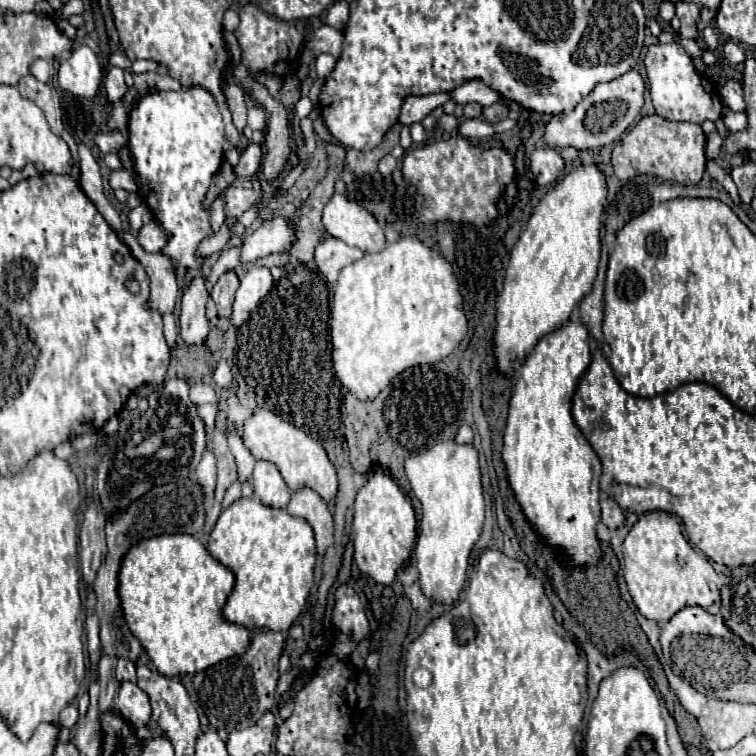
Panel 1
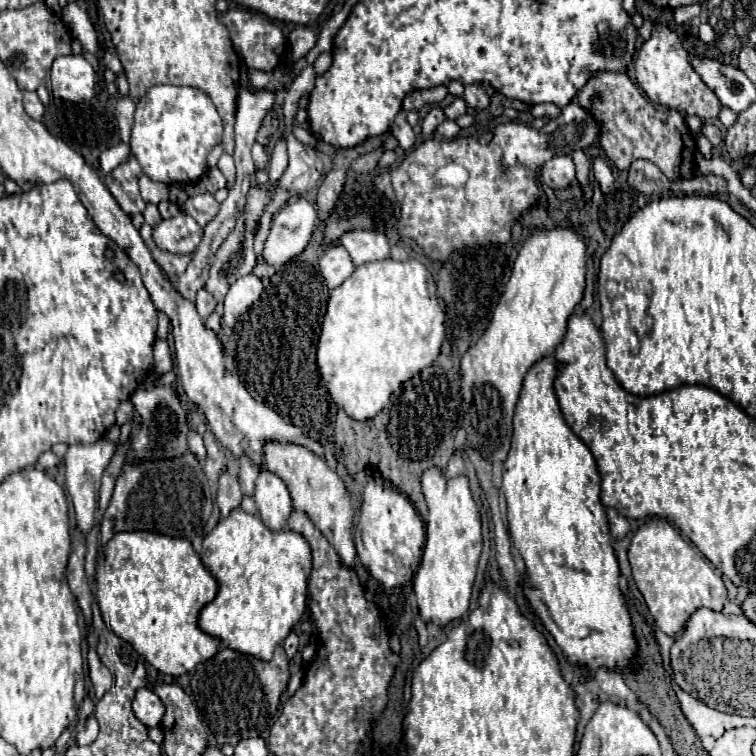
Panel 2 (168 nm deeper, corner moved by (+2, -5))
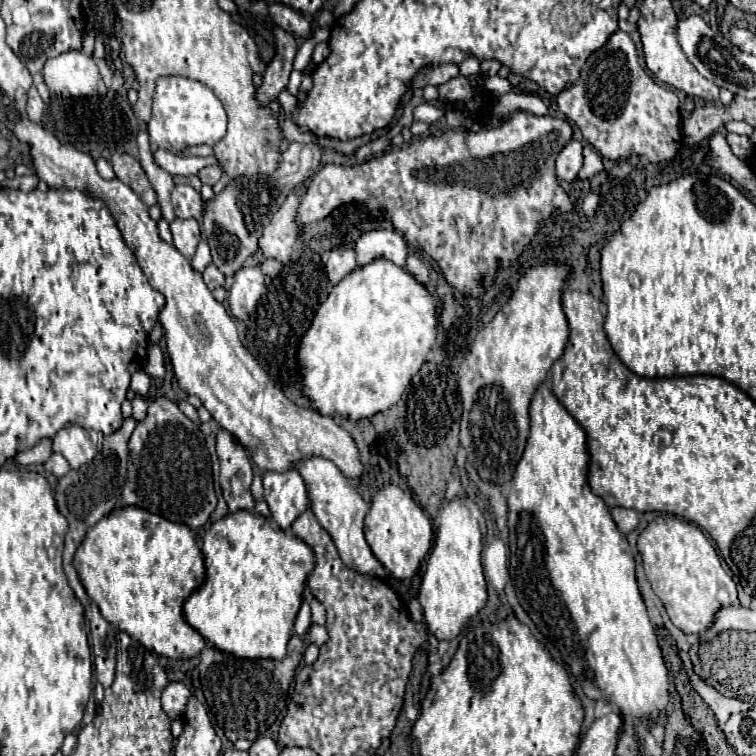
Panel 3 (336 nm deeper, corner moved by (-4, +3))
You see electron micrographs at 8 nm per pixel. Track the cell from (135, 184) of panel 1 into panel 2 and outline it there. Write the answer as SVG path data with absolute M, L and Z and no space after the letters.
M140 176L140 194L142 194L142 200L146 204L158 204L162 200L168 198L168 186L166 184L156 184L152 180L148 180L148 176Z

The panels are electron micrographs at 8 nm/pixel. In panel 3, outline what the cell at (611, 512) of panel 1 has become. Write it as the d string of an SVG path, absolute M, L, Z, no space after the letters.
M614 508L614 510L612 510L612 518L614 518L618 530L620 530L624 536L630 534L630 532L638 526L638 512L636 512L636 510Z

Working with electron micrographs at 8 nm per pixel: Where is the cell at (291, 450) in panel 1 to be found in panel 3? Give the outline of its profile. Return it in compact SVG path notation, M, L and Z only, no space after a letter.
M314 456L314 460L302 460L302 464L298 464L298 472L308 486L312 512L316 514L318 522L326 528L326 532L332 536L342 562L348 568L356 570L358 574L386 578L388 574L386 574L384 566L374 556L374 552L370 550L370 546L364 538L364 516L368 512L368 504L356 490L356 486L346 476L342 476L342 472L338 472L338 468L330 460L318 458L318 456Z

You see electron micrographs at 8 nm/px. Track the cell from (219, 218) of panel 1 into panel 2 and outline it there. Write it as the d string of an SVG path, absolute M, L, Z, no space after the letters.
M178 214L174 218L162 220L152 234L156 246L172 254L194 252L202 236L204 236L204 228L196 224L196 220L188 214Z

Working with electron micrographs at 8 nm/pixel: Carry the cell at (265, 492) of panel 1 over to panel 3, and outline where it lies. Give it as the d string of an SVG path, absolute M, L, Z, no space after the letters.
M298 470L294 472L266 472L264 474L264 500L270 506L272 520L288 530L290 524L310 508L306 484Z

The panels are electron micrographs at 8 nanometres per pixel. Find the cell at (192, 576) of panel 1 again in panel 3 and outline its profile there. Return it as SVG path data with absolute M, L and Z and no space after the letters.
M116 506L108 516L98 520L84 536L82 544L74 552L74 566L80 582L92 602L100 608L100 614L118 630L140 642L144 648L166 658L192 658L198 656L206 640L186 624L182 618L184 600L204 582L204 560L196 546L192 530L184 524L170 522L158 514L150 514L136 506Z

